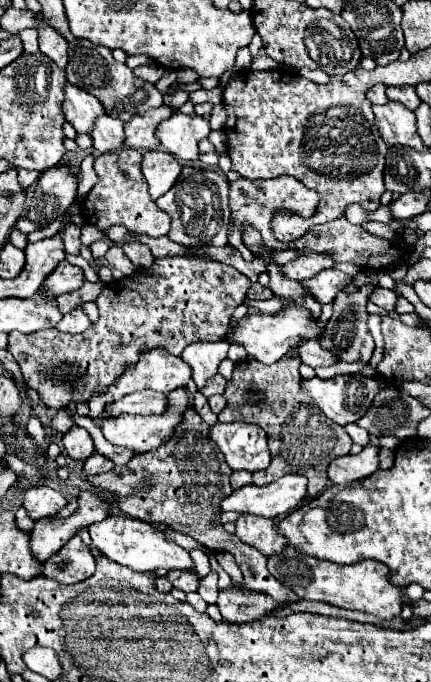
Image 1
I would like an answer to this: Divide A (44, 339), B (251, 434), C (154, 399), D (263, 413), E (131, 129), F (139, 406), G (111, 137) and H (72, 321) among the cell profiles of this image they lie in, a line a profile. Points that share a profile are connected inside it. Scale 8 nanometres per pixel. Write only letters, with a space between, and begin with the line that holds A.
A
B
C F
D
E
G
H

